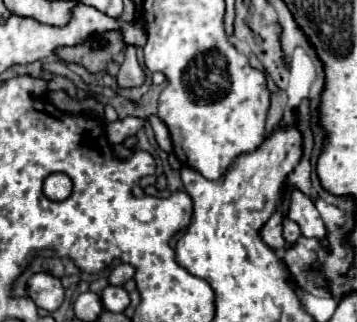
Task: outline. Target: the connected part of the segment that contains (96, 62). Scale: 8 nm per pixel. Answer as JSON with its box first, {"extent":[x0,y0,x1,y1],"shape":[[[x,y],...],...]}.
{"extent":[55,31,125,73],"shape":[[[107,31],[101,35],[93,35],[91,39],[73,45],[55,49],[55,57],[65,63],[79,63],[89,73],[99,73],[107,67],[113,55],[117,55],[125,47],[121,31]]]}

